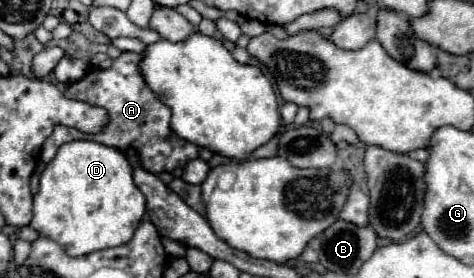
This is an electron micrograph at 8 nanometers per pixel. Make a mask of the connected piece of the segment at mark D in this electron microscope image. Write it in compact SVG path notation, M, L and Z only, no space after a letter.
M71 141L61 145L55 159L41 173L29 227L51 237L69 257L81 257L131 241L143 215L145 197L133 183L125 153L95 141Z

